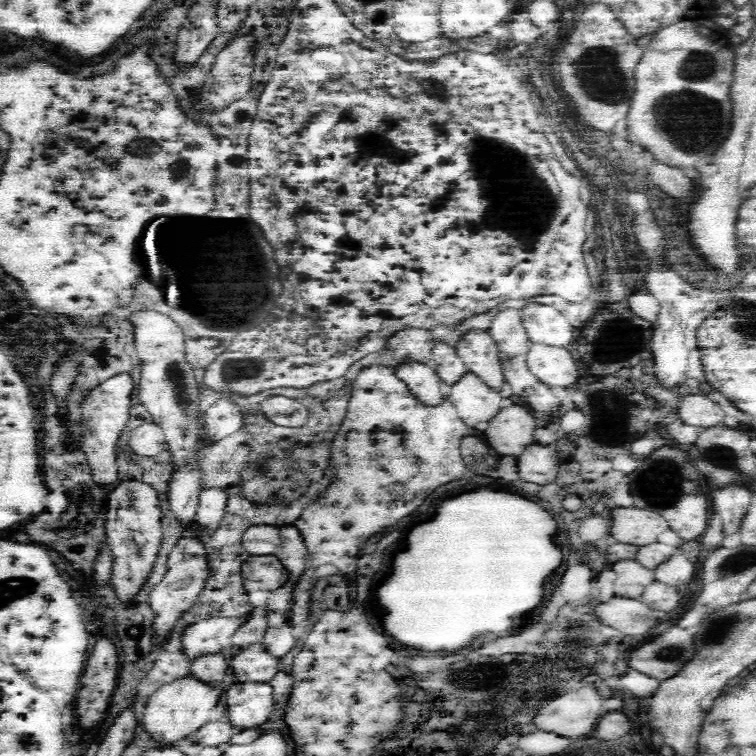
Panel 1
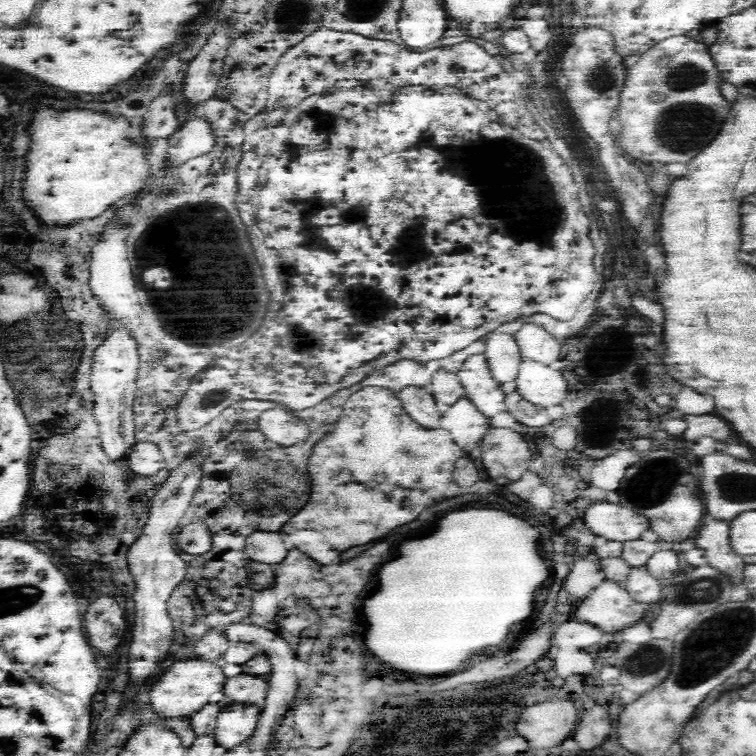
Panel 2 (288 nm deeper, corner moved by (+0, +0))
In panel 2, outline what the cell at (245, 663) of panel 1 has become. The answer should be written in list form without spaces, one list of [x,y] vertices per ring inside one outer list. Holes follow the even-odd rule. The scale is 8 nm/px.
[[[240,672],[238,676],[228,678],[226,688],[222,692],[230,698],[228,704],[252,702],[252,704],[260,704],[262,706],[264,698],[266,698],[266,690],[268,690],[266,680],[252,678],[250,672]]]

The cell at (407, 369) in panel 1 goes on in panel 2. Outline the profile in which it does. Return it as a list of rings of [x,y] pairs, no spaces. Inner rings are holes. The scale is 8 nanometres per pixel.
[[[406,386],[398,392],[400,402],[404,404],[406,412],[426,428],[438,428],[442,420],[442,406],[438,406],[430,386]]]

